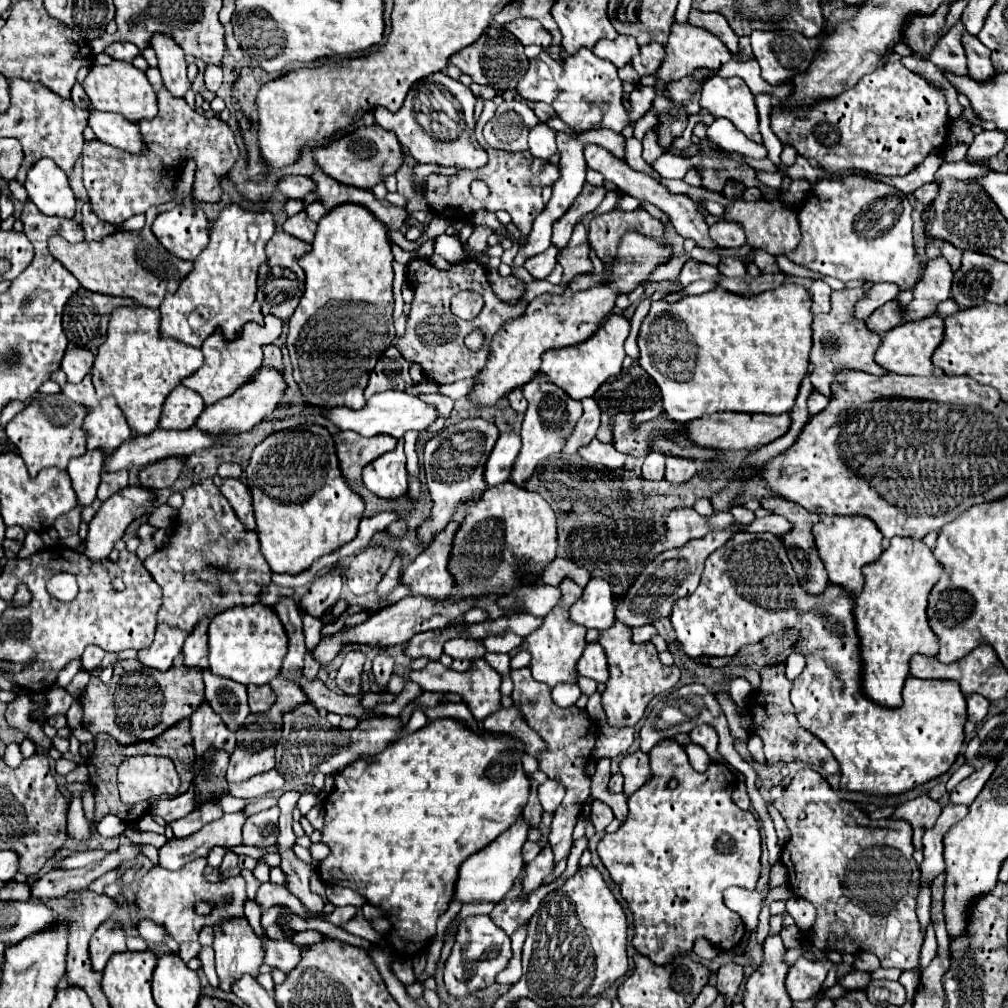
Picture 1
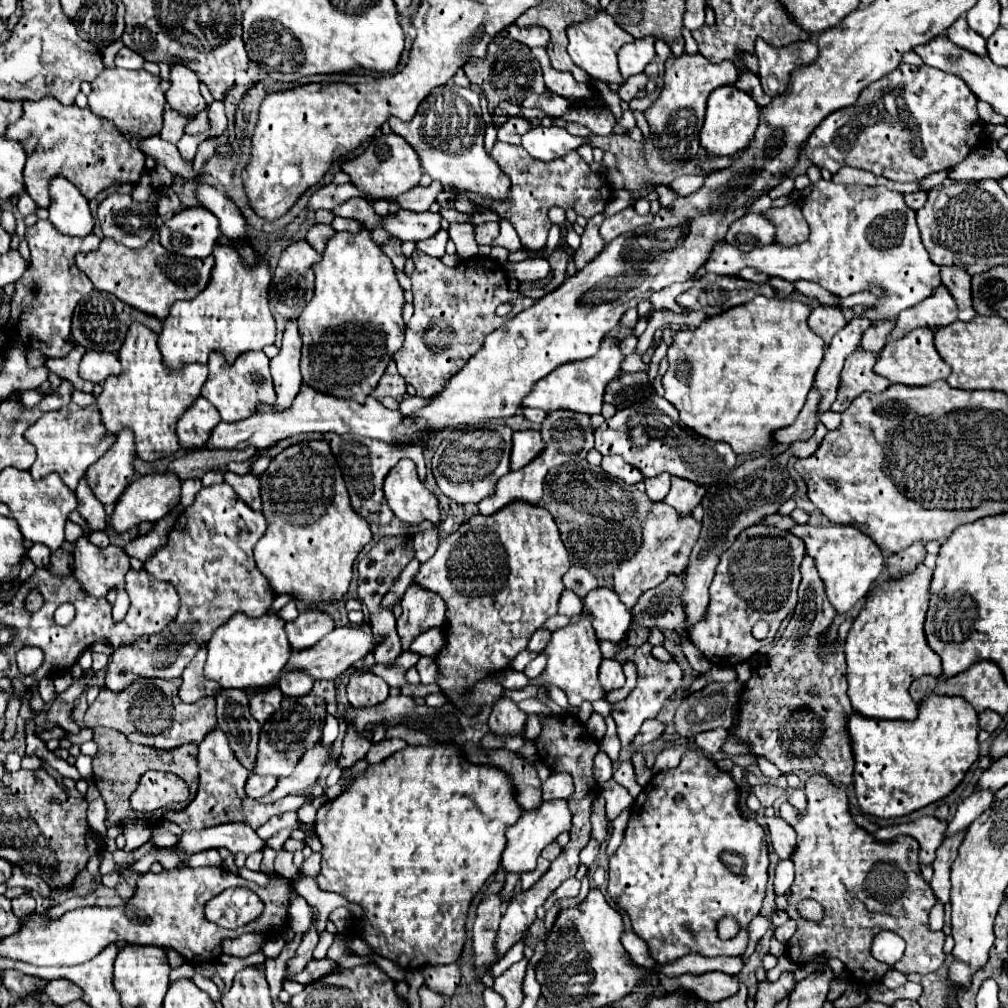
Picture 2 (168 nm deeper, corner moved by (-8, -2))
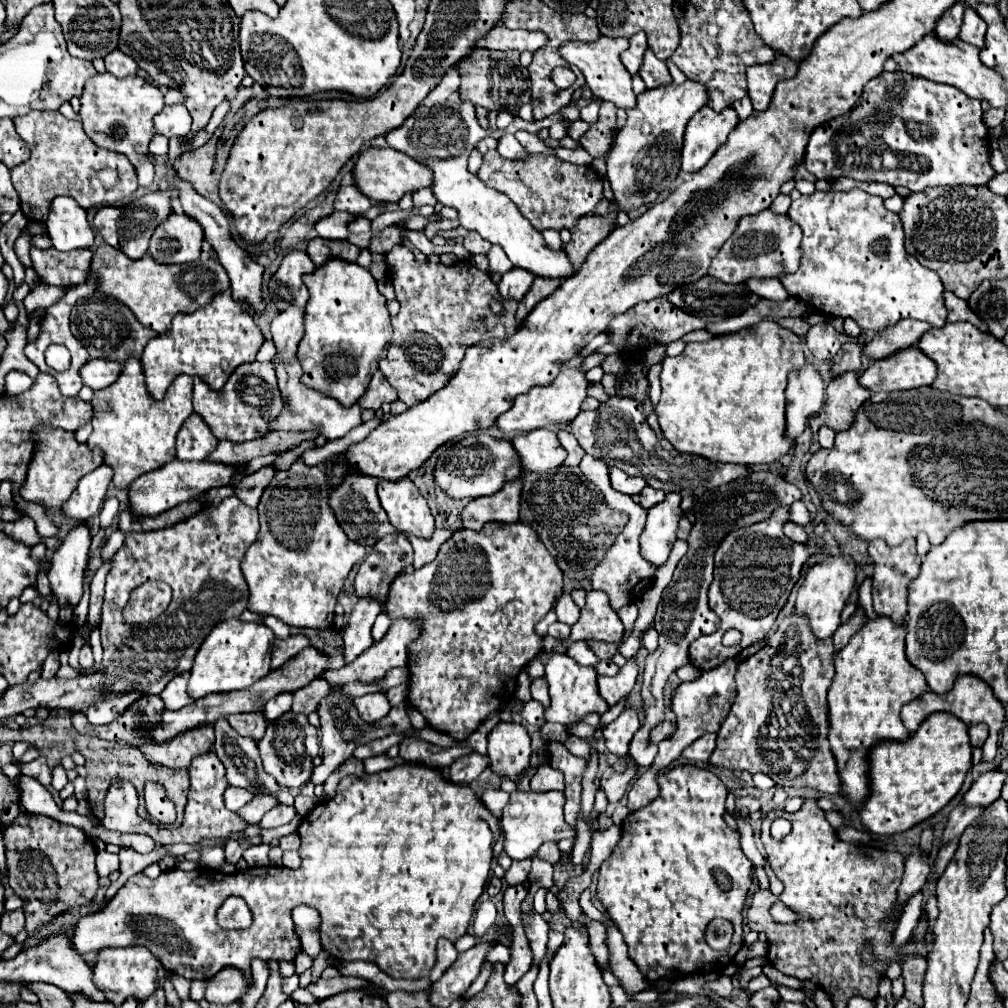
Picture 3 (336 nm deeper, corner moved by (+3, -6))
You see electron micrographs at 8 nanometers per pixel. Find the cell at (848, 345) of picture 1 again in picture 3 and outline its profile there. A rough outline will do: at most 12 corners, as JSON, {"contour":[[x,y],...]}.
{"contour":[[856,372],[834,378],[812,432],[834,432],[854,424],[856,410],[870,398]]}

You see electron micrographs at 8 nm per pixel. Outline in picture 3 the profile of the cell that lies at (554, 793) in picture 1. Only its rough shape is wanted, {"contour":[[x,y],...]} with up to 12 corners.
{"contour":[[550,764],[536,770],[530,780],[534,792],[564,790],[564,774]]}

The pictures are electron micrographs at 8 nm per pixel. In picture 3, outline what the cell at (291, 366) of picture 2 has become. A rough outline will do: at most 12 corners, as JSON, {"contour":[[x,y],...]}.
{"contour":[[286,308],[272,320],[282,360],[296,356],[304,336],[304,308]]}

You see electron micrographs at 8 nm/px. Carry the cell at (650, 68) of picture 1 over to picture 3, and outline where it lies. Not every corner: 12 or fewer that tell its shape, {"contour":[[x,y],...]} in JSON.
{"contour":[[652,50],[644,56],[640,76],[648,90],[672,82],[666,62]]}

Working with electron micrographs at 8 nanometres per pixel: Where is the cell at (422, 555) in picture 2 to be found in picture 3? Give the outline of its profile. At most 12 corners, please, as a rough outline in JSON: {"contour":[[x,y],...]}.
{"contour":[[410,478],[380,480],[378,498],[396,530],[434,534],[434,516]]}

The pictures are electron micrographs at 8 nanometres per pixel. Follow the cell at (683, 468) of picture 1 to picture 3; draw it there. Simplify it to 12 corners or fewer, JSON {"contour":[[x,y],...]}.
{"contour":[[678,494],[648,510],[640,554],[666,564],[682,518]]}

